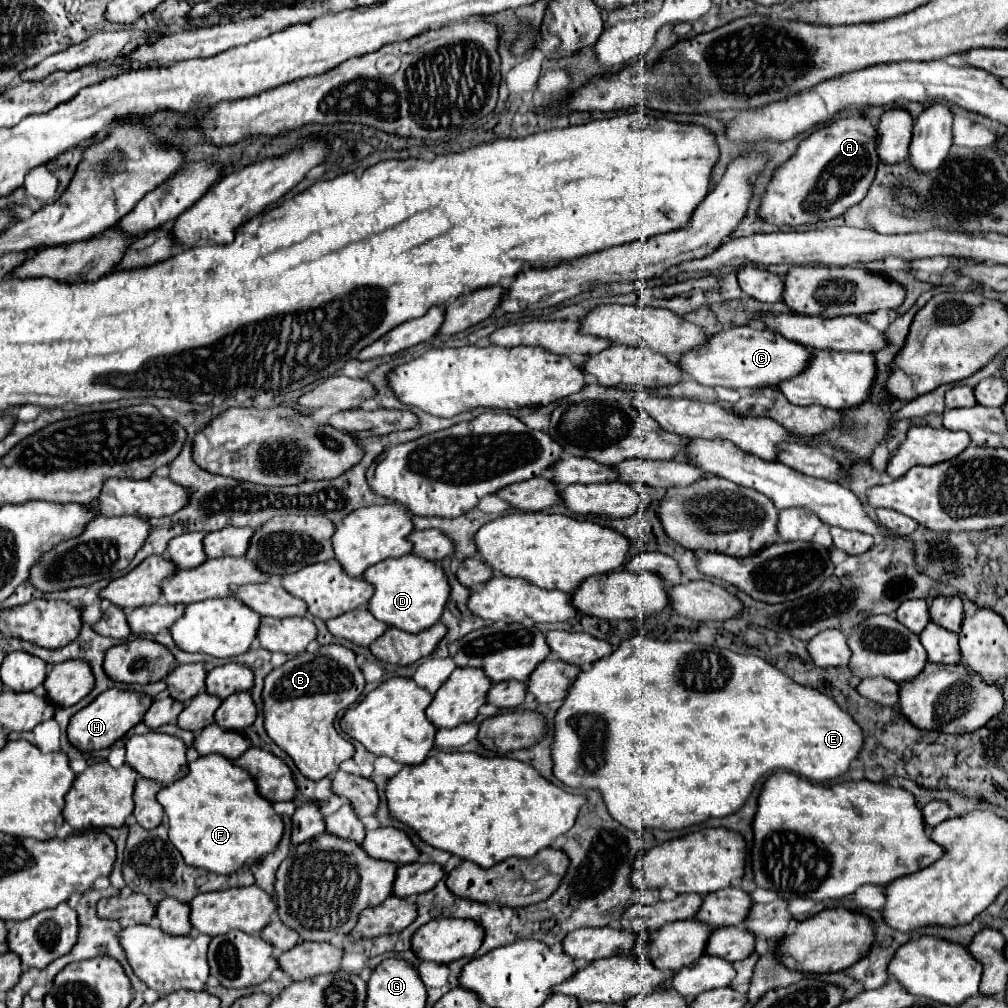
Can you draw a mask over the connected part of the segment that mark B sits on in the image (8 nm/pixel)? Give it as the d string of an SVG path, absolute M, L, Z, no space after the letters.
M326 645L320 647L318 653L300 653L296 657L290 657L282 667L272 669L266 679L264 679L264 689L262 689L262 711L264 711L264 729L268 737L282 749L286 751L294 765L300 769L300 773L306 779L318 781L324 779L332 773L338 771L340 763L350 759L354 755L354 747L348 739L338 735L334 729L334 719L340 709L350 707L356 703L364 689L364 677L360 667L356 665L356 655L342 647L342 645Z

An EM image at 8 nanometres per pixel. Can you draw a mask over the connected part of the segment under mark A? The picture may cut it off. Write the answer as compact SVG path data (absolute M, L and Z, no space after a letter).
M866 117L838 119L804 137L796 153L780 165L762 199L760 217L774 225L806 225L828 221L860 203L880 163L876 153L876 127Z

